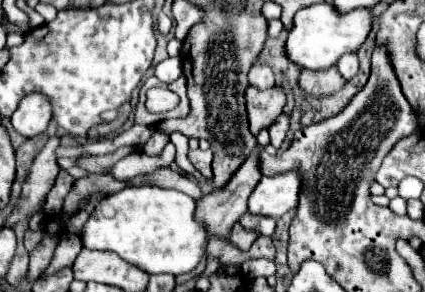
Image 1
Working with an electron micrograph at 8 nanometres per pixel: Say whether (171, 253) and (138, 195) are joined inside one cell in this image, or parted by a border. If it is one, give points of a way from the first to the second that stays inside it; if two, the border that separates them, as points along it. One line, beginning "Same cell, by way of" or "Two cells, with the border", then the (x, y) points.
Same cell, by way of (160, 245)

